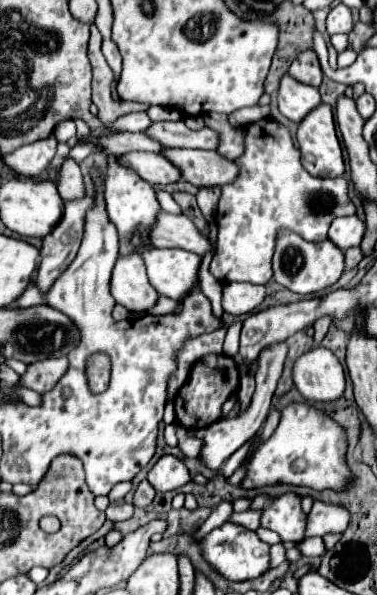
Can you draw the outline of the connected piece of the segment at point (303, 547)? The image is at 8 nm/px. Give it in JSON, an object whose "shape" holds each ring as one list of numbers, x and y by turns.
{"shape":[[303,539,301,543,297,543,297,549,301,551,303,557,321,557,325,553,325,545,323,545,323,539]]}

